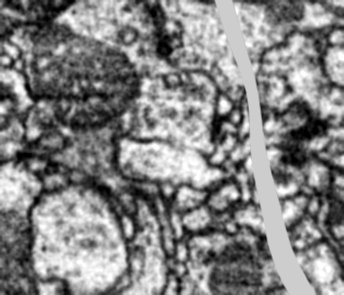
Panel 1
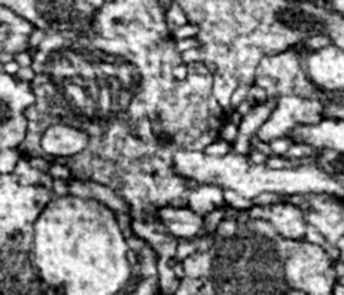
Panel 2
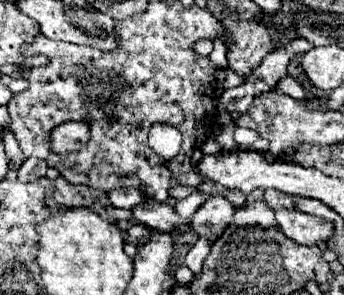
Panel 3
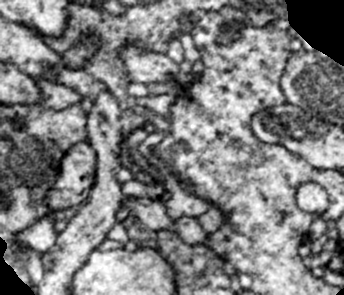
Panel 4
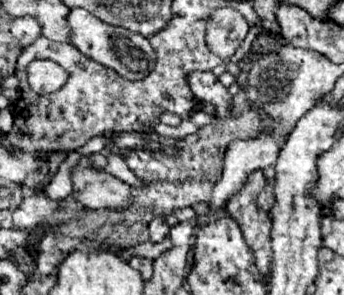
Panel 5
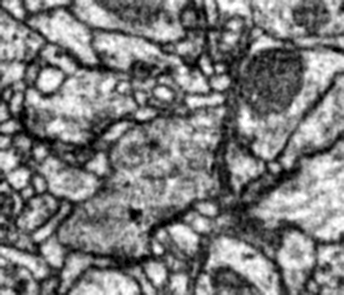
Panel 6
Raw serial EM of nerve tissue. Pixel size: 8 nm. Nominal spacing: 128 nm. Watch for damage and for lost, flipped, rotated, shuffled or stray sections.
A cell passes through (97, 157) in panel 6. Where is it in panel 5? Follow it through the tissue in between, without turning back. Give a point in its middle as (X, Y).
(116, 167)

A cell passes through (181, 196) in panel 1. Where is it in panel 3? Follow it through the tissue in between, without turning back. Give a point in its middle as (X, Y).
(217, 214)

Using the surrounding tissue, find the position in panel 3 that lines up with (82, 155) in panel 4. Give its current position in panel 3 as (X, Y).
(223, 221)

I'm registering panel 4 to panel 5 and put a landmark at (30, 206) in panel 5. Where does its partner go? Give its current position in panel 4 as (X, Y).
(217, 294)

